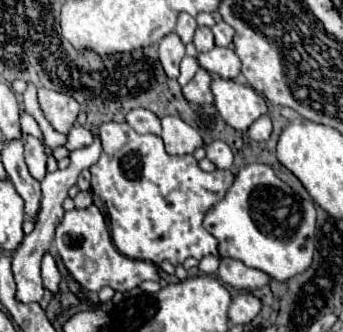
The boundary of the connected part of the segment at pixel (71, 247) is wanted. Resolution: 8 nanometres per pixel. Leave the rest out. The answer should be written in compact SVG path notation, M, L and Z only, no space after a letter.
M95 204L83 210L75 208L71 212L65 212L65 218L61 220L55 232L53 246L55 246L55 252L61 256L69 276L89 292L99 292L103 286L111 286L113 290L127 292L145 280L159 280L157 266L153 262L127 258L115 248L111 234L107 230L105 218Z

